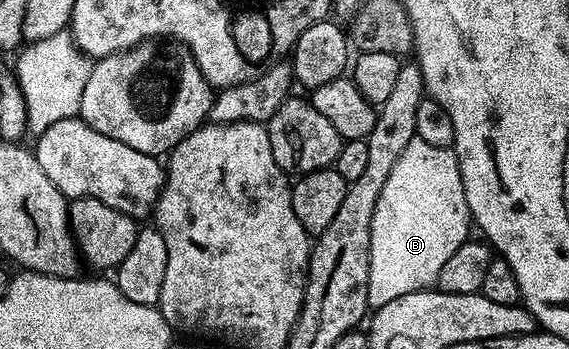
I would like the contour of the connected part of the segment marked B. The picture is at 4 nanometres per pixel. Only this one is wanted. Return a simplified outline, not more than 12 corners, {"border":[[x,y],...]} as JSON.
{"border":[[412,139],[370,225],[369,308],[470,238],[455,150]]}

